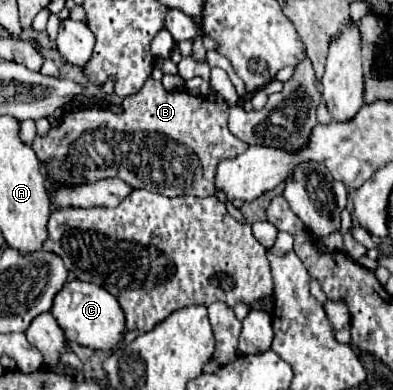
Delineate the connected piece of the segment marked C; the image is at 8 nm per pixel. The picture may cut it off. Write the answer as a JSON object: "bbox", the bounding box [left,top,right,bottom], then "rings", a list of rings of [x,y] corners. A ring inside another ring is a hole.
{"bbox":[51,279,125,349],"rings":[[[79,279],[65,283],[63,289],[55,295],[51,315],[57,319],[69,343],[75,341],[91,349],[113,349],[119,343],[125,327],[123,309],[119,307],[117,299],[111,293],[107,293],[103,287]]]}

